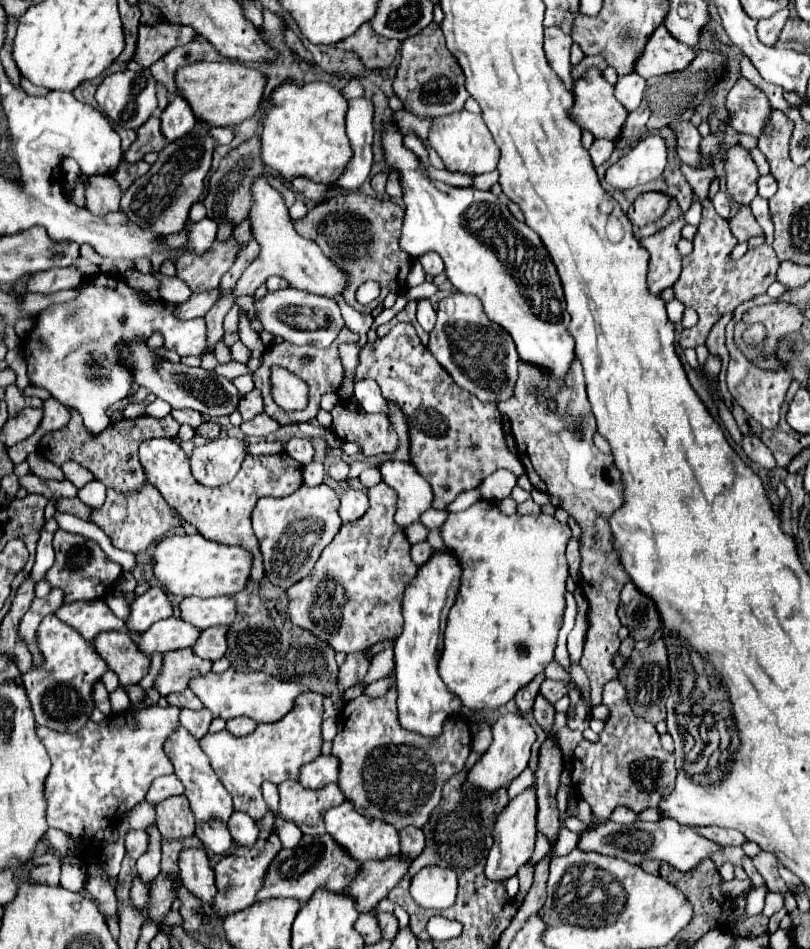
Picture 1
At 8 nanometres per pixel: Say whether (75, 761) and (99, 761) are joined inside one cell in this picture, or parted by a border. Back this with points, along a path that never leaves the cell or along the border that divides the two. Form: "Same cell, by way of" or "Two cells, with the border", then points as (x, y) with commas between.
Same cell, by way of (88, 769)

